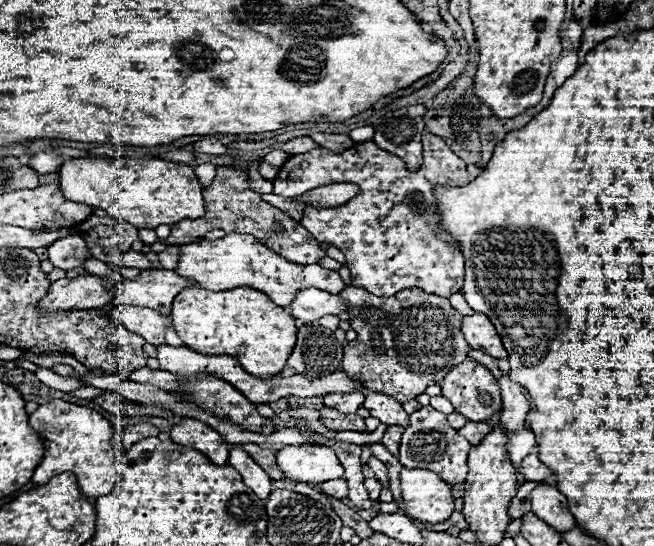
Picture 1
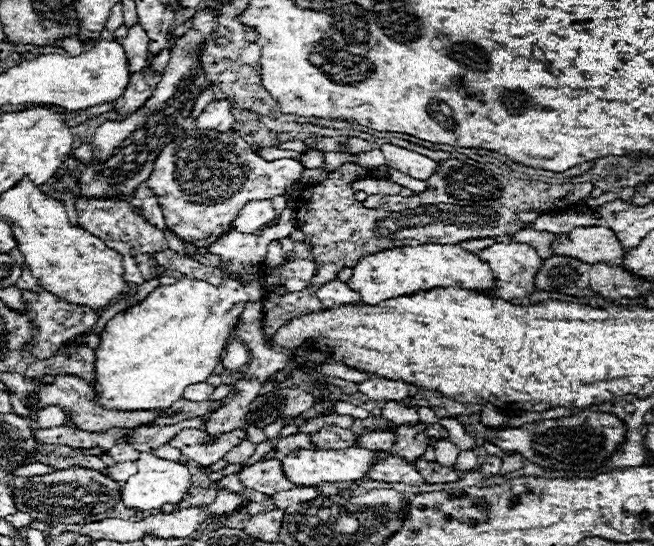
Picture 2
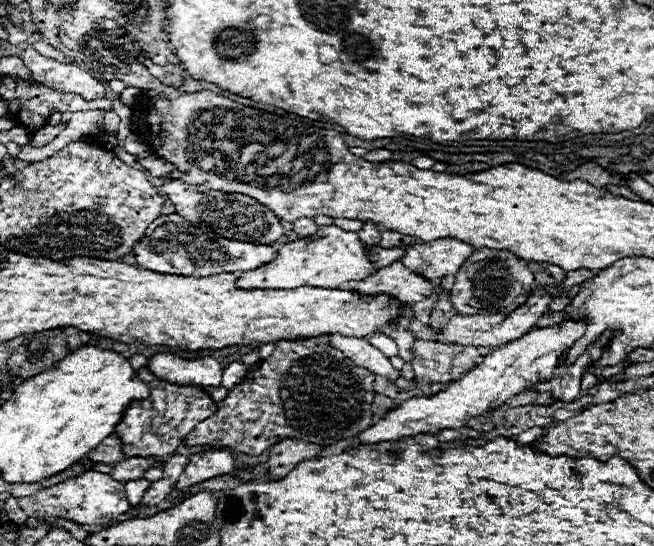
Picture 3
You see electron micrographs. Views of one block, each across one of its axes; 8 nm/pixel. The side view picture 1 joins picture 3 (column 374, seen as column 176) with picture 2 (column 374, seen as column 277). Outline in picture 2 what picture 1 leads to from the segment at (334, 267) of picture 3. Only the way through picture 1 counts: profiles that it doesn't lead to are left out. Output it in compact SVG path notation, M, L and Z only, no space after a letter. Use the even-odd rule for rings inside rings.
M418 244L390 248L358 258L356 266L352 268L352 278L346 284L350 290L360 294L364 304L378 304L386 298L448 286L458 286L466 290L492 290L494 276L488 270L488 264L484 264L476 254L462 250L460 246Z

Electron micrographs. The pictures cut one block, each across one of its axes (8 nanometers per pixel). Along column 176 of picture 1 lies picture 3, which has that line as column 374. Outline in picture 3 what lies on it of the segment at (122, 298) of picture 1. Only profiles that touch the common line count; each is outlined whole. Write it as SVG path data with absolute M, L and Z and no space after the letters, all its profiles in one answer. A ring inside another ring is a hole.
M394 262L386 268L380 268L376 274L356 282L354 290L358 294L390 294L396 296L400 302L420 302L434 294L434 286L424 276L410 272L402 262Z

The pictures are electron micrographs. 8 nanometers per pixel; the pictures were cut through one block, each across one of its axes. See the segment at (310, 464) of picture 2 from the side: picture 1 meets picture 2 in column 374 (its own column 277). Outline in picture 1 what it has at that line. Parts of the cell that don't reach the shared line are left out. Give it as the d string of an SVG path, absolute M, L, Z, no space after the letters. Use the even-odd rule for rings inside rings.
M286 446L276 452L276 458L284 476L298 482L322 484L334 478L342 478L342 466L334 450L326 446Z

